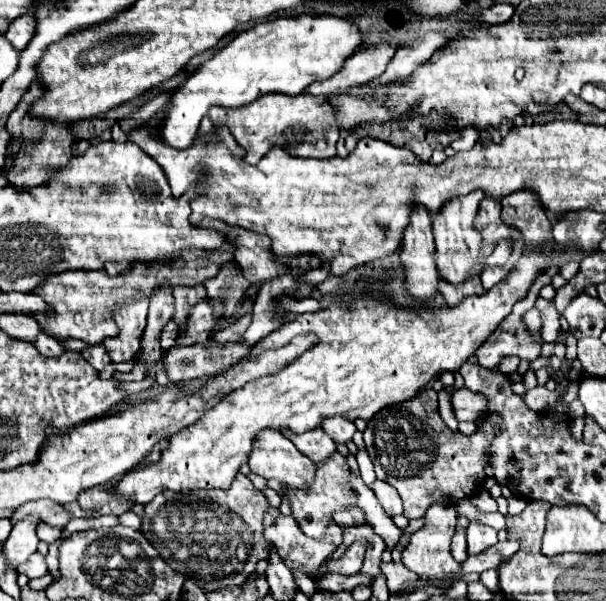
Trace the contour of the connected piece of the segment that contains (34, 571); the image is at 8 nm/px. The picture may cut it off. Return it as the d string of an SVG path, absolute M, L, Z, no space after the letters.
M32 553L32 557L28 557L28 561L18 565L18 573L28 575L30 579L42 577L42 575L48 573L48 565L46 565L46 561L44 561L44 557L40 553Z

